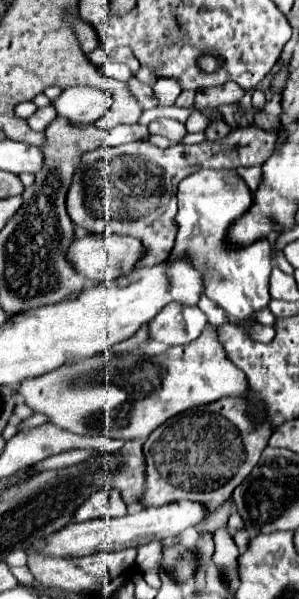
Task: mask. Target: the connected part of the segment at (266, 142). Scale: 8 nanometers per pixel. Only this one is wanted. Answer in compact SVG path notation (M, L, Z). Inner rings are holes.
M238 128L220 142L174 144L166 150L160 150L150 140L136 140L114 148L96 148L84 154L80 166L76 168L66 198L68 216L90 234L116 232L140 240L144 246L144 254L140 258L168 258L176 236L172 216L176 214L178 182L202 168L232 170L238 166L260 166L272 156L274 146L274 132Z

